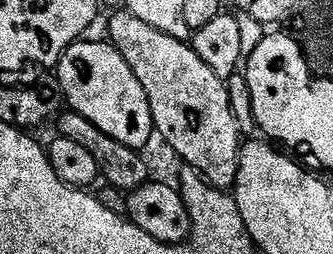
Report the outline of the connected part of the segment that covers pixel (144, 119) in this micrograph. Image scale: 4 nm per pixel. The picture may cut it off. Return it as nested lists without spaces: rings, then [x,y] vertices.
[[[88,39],[71,44],[54,69],[54,75],[60,79],[58,88],[64,94],[67,107],[94,122],[94,126],[98,126],[102,134],[110,134],[114,142],[144,150],[152,136],[154,140],[154,125],[142,82],[134,78],[134,70],[126,66],[126,58],[122,58],[120,51],[113,48],[111,43],[99,44],[96,40]]]

